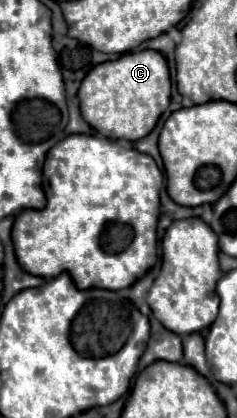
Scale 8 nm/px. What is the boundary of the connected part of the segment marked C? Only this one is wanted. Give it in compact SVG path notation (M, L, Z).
M152 49L126 53L114 61L96 65L80 85L78 99L82 117L108 139L138 141L146 137L158 117L168 109L170 103L170 71L166 59Z

